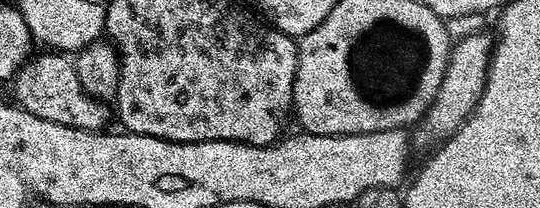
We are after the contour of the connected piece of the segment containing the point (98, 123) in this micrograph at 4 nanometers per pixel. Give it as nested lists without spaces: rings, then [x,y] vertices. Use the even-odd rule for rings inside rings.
[[[48,55],[29,60],[24,68],[16,74],[16,97],[19,108],[25,109],[43,121],[55,121],[59,125],[69,125],[72,129],[90,129],[100,131],[105,128],[104,120],[108,113],[103,109],[101,102],[95,97],[89,97],[80,85],[75,68],[70,64],[69,58],[64,55]]]

